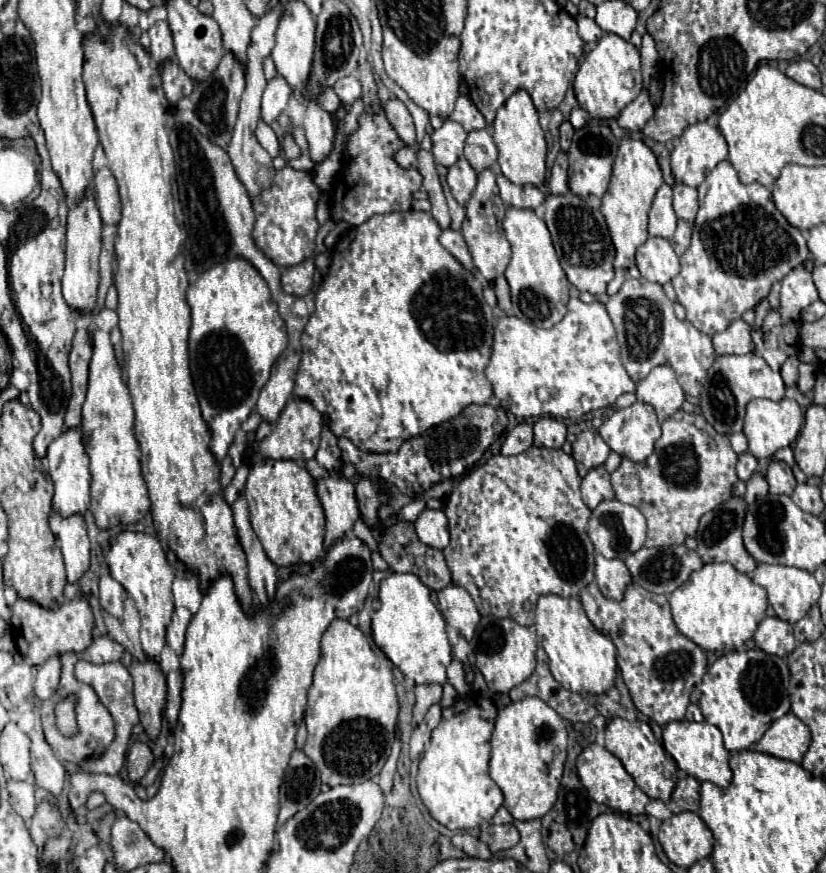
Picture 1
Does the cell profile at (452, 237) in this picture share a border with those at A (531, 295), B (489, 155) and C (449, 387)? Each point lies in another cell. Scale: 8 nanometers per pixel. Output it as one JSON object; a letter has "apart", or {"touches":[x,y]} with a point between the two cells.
{"A":"apart","B":"apart","C":{"touches":[453,256]}}

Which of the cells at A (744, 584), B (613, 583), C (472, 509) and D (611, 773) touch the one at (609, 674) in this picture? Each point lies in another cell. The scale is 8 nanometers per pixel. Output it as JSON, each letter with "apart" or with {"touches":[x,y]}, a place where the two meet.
{"A":"apart","B":"apart","C":{"touches":[551,594]},"D":"apart"}

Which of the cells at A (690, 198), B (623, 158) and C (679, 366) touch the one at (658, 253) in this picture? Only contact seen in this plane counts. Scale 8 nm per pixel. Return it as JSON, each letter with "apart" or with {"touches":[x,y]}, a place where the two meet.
{"A":"apart","B":{"touches":[636,250]},"C":{"touches":[643,278]}}

